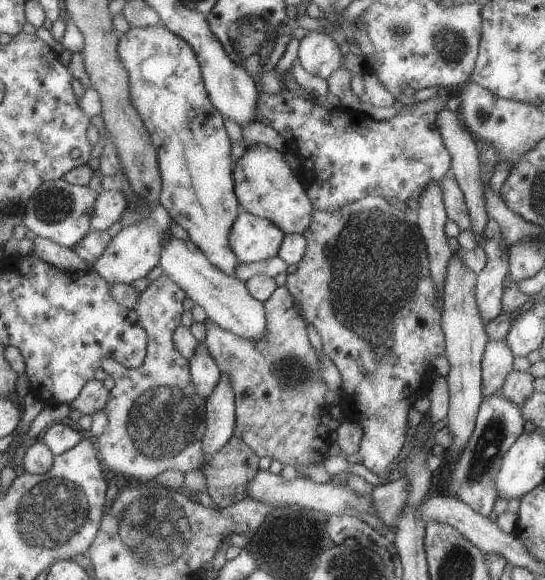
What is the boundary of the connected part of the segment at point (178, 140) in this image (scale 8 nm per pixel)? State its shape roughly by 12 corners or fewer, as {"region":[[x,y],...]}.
{"region":[[131,27],[118,57],[159,204],[235,276],[230,143],[195,51]]}

